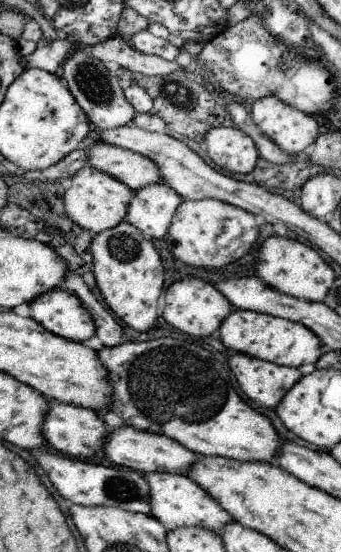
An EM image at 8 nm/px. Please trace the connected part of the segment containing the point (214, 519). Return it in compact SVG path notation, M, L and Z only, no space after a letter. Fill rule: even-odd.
M167 472L145 474L145 477L151 487L152 511L150 515L158 519L167 531L185 526L199 526L219 533L233 521L231 514L216 503L207 491L195 483L195 480L184 475Z

